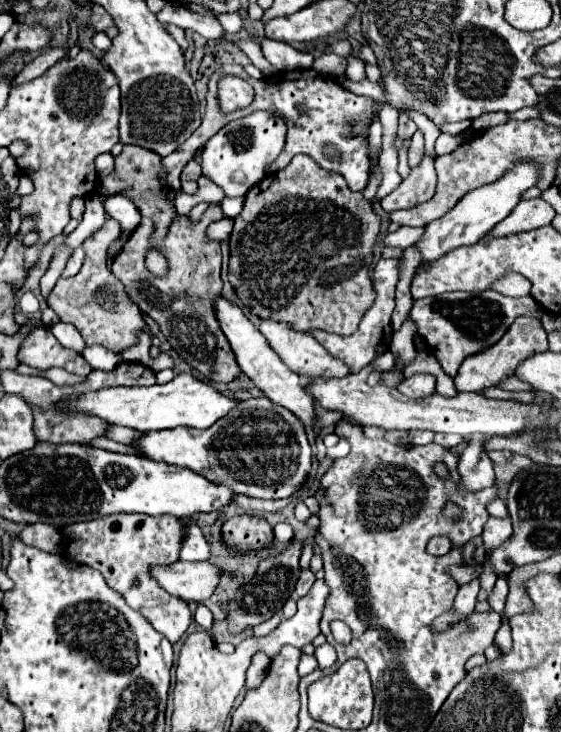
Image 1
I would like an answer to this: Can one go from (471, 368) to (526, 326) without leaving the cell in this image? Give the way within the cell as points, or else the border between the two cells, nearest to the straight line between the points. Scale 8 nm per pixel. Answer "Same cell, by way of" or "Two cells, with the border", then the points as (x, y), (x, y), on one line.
Same cell, by way of (496, 350), (510, 349)

